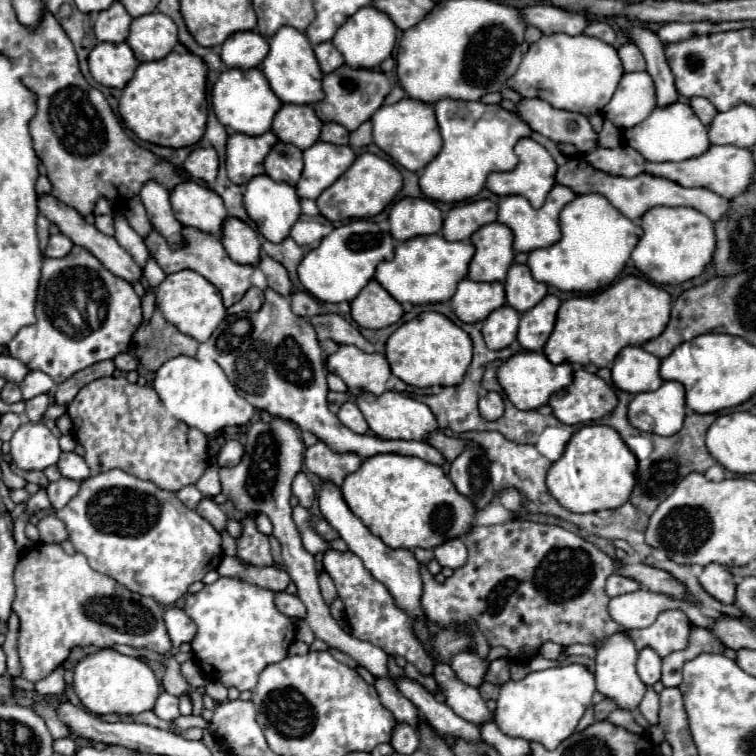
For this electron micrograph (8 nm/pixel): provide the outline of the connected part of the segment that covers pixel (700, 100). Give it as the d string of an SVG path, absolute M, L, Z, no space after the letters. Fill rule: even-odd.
M692 97L692 99L690 99L690 107L694 109L696 117L698 117L704 125L708 125L708 123L712 121L712 117L716 115L716 107L714 107L708 99L704 99L704 97Z

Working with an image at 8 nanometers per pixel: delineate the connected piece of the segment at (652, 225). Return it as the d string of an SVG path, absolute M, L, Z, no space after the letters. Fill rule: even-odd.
M652 207L640 217L644 231L632 251L636 269L660 285L678 285L704 271L714 253L714 223L692 207Z

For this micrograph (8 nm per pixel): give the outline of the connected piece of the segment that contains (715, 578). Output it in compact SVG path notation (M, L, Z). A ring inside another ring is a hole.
M706 565L704 573L698 577L702 587L714 595L714 599L722 603L734 603L736 601L736 581L728 569L722 565Z

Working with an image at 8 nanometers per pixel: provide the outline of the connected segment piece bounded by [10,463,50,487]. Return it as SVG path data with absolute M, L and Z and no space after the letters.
M10 463L10 469L12 469L16 475L20 475L20 477L24 477L26 481L36 483L36 485L40 485L40 487L48 487L48 483L50 483L42 471L24 471L24 469L16 467L14 463Z

